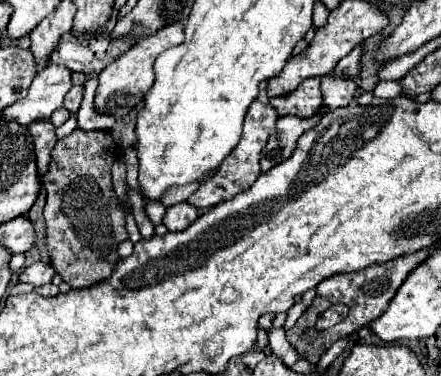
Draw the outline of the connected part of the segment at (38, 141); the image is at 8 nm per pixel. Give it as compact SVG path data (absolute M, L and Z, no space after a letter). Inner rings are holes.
M37 120L29 126L29 132L31 132L33 144L35 144L35 158L37 158L39 178L43 178L43 174L49 168L49 152L57 142L55 126L49 120Z

